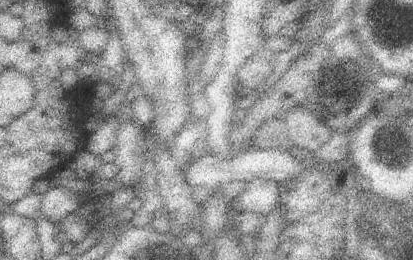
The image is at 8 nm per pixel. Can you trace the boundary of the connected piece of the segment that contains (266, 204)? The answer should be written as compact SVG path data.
M252 180L246 190L238 196L238 202L252 212L260 212L268 216L279 206L280 194L278 184L272 180Z

